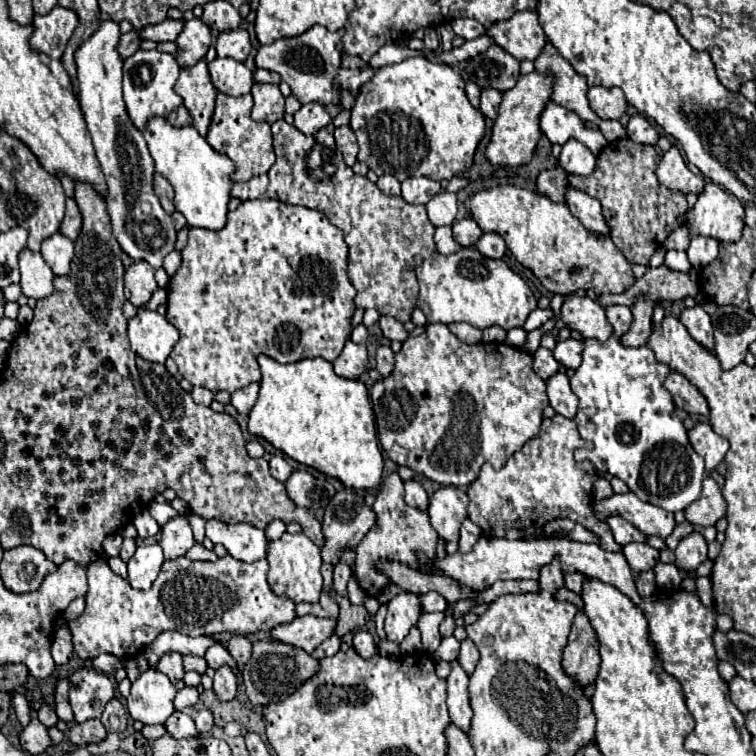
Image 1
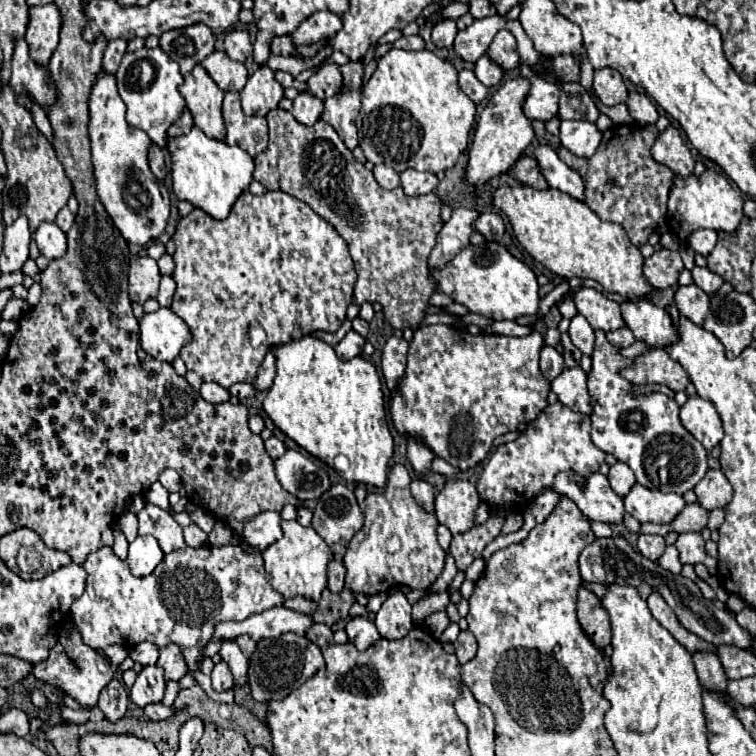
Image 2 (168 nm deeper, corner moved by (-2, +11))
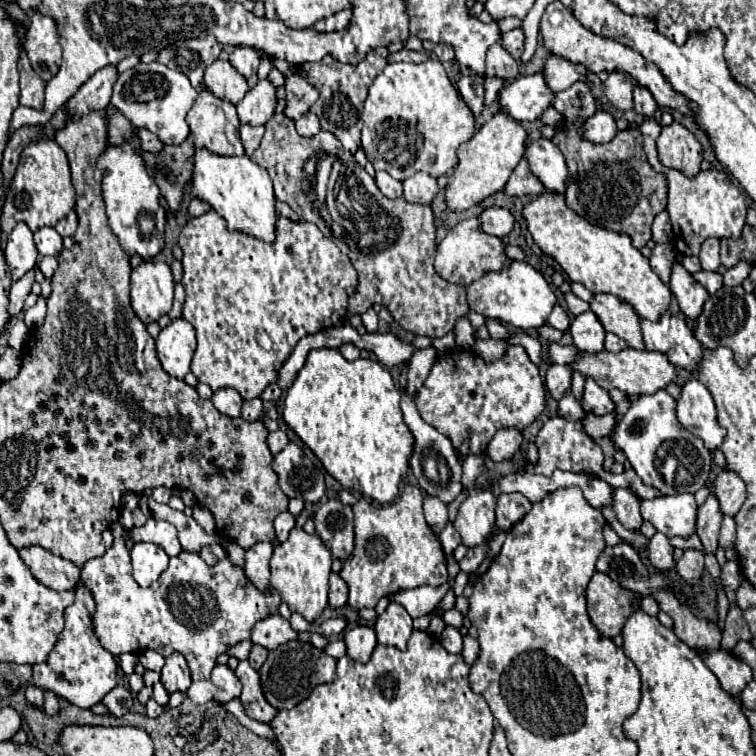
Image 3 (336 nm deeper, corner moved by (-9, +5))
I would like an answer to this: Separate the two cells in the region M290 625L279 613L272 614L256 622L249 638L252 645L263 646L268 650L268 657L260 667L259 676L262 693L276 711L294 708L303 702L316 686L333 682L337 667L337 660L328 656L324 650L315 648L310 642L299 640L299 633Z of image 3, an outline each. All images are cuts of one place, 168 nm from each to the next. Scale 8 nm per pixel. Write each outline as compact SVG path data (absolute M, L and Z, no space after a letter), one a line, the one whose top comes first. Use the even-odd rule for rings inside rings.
M279 613L272 614L256 622L249 640L252 641L252 645L263 646L265 650L272 651L281 644L299 639L299 633L290 625Z
M290 640L268 651L268 657L259 670L262 693L276 711L294 708L303 702L316 686L333 682L336 667L337 660L328 656L324 650L315 648L310 642Z

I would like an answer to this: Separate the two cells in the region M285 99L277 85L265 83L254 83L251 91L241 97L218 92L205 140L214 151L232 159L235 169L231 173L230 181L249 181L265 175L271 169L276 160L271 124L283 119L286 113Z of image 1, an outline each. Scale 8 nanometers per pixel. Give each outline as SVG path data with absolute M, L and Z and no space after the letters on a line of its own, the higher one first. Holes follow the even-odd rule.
M254 83L250 91L254 105L251 117L254 121L267 121L269 124L283 119L285 115L285 99L277 85Z
M218 92L215 110L205 136L205 140L214 151L232 159L235 169L231 173L230 181L234 183L249 181L254 177L265 175L276 160L271 124L267 121L252 119L253 105L254 99L250 92L241 97L231 97Z

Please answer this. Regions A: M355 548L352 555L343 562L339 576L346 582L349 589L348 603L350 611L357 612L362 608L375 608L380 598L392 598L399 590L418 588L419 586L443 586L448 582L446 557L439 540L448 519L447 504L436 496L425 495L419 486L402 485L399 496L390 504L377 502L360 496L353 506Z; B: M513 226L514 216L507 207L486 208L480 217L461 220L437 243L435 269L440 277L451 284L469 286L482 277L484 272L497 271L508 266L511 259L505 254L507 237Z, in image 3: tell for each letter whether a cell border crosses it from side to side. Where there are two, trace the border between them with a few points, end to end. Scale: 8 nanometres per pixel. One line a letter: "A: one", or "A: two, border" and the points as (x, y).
A: two, border (425, 495), (422, 500), (422, 513), (425, 522), (438, 535)
B: two, border (479, 217), (479, 226), (484, 231), (506, 240)

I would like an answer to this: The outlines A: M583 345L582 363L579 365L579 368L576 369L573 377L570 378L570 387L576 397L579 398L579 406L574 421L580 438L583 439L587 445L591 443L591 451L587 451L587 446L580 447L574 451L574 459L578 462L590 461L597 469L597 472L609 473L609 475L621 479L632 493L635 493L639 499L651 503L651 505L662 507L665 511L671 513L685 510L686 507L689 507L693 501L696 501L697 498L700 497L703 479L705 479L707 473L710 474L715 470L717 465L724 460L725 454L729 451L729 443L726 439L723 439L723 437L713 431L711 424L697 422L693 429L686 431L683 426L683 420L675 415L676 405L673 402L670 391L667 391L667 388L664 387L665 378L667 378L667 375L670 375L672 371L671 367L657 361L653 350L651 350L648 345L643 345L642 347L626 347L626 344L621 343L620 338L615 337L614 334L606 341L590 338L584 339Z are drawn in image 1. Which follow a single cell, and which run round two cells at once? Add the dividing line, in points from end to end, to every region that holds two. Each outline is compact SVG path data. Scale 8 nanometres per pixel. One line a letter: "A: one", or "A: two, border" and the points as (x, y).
A: two, border (688, 431), (687, 435), (690, 445), (703, 459), (704, 469), (707, 472)

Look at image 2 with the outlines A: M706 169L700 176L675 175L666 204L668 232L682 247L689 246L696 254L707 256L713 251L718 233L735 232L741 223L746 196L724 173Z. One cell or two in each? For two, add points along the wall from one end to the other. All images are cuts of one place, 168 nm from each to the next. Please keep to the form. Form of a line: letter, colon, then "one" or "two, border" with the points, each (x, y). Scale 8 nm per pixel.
A: two, border (717, 233), (710, 228), (699, 228), (689, 237), (688, 245)

